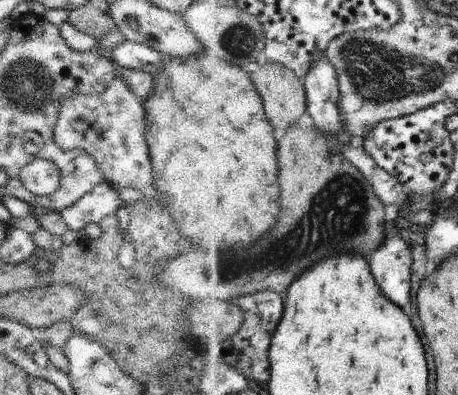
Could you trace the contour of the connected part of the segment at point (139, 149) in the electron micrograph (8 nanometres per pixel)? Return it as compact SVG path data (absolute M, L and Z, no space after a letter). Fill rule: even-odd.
M118 71L118 75L104 92L95 93L93 96L84 93L71 93L61 100L59 117L54 129L55 143L64 151L81 148L89 155L93 155L97 165L104 173L104 181L115 186L115 190L131 188L145 191L153 185L151 155L146 139L147 119L145 119L145 115L147 113L145 113L144 101L139 99L128 85L125 85L125 81Z

